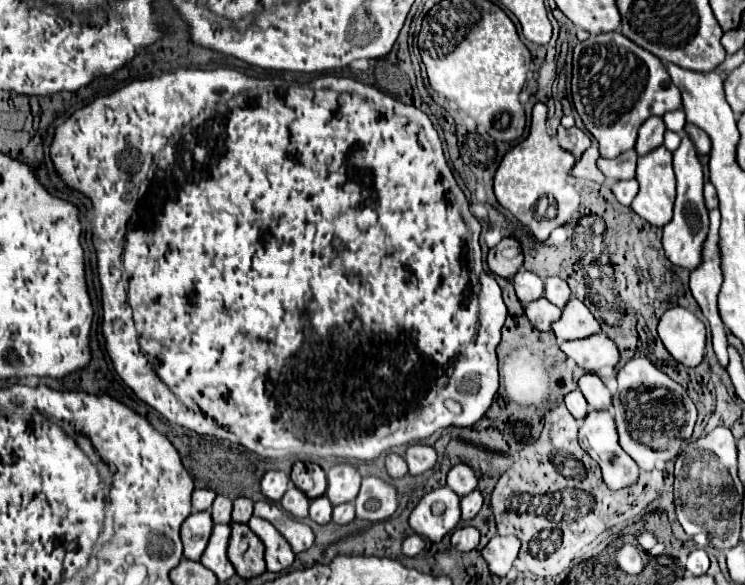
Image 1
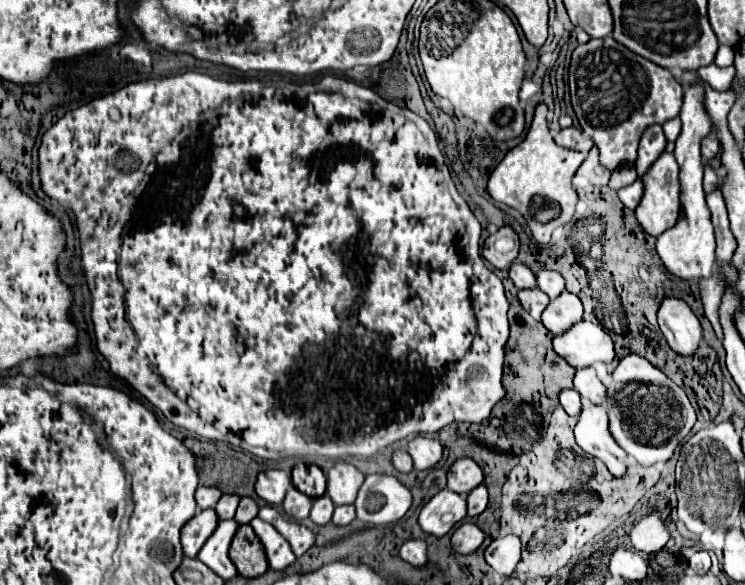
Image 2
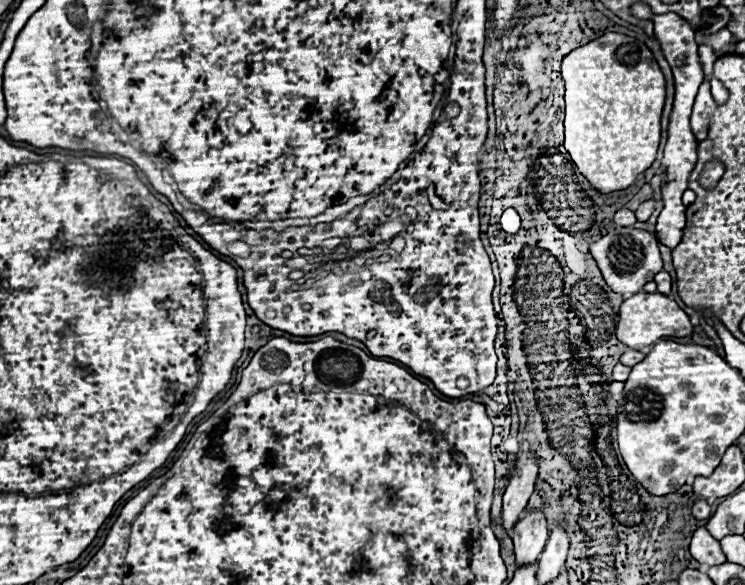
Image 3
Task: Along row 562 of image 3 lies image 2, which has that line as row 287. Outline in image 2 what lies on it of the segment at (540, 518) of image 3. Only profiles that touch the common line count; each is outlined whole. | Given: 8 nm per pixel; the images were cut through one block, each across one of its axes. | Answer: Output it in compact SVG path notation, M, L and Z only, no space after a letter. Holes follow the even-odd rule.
M514 262L514 264L508 268L508 274L510 274L510 280L514 282L514 286L516 286L518 290L522 290L522 288L534 288L534 286L536 286L536 276L534 276L534 272L532 272L528 266L520 264L520 262Z

